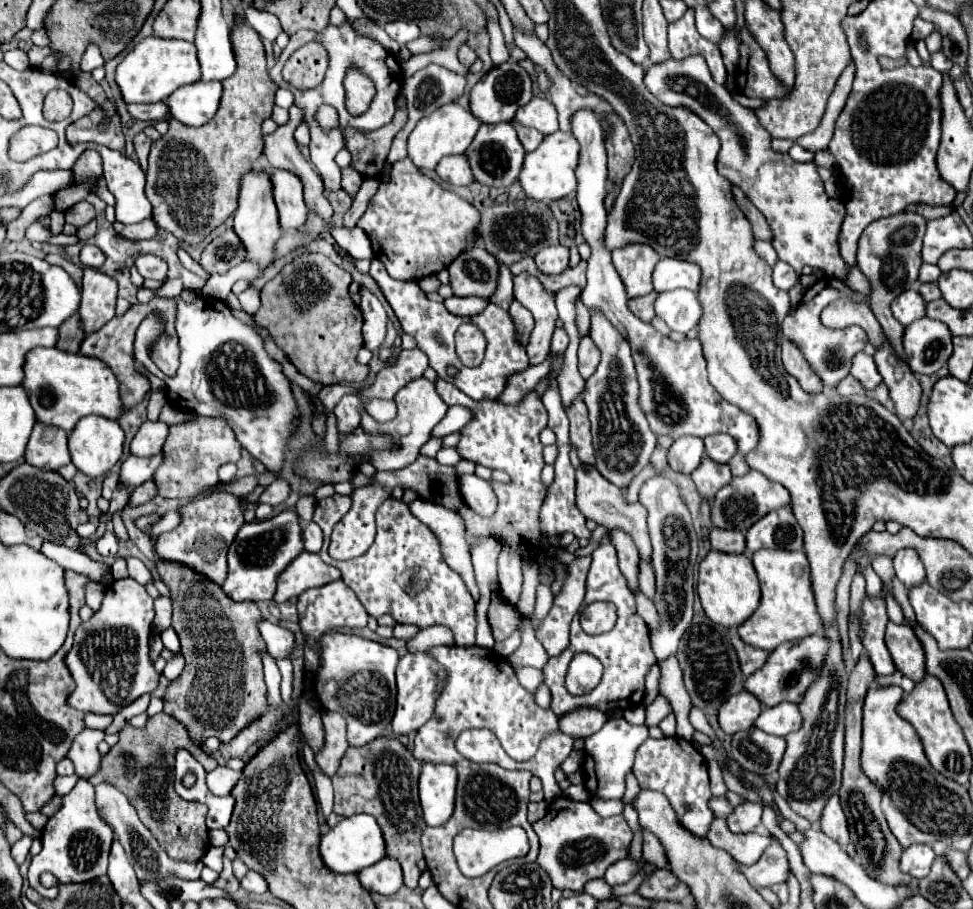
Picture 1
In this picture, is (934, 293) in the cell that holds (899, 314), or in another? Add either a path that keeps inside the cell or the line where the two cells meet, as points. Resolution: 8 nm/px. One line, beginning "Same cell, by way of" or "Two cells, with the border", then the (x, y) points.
Two cells, with the border (916, 286), (918, 292), (920, 292), (922, 298), (924, 298), (924, 300), (927, 303)

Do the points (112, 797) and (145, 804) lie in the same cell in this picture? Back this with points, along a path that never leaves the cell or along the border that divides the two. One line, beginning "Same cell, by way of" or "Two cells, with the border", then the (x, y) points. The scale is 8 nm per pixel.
Two cells, with the border (99, 783), (108, 781), (117, 786), (118, 790), (128, 797), (132, 806), (136, 809), (142, 824), (144, 824)

